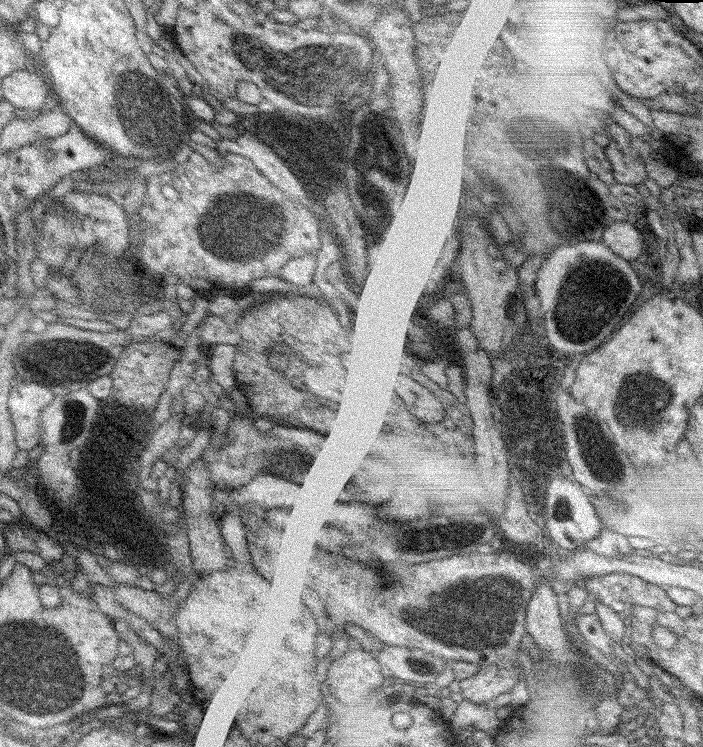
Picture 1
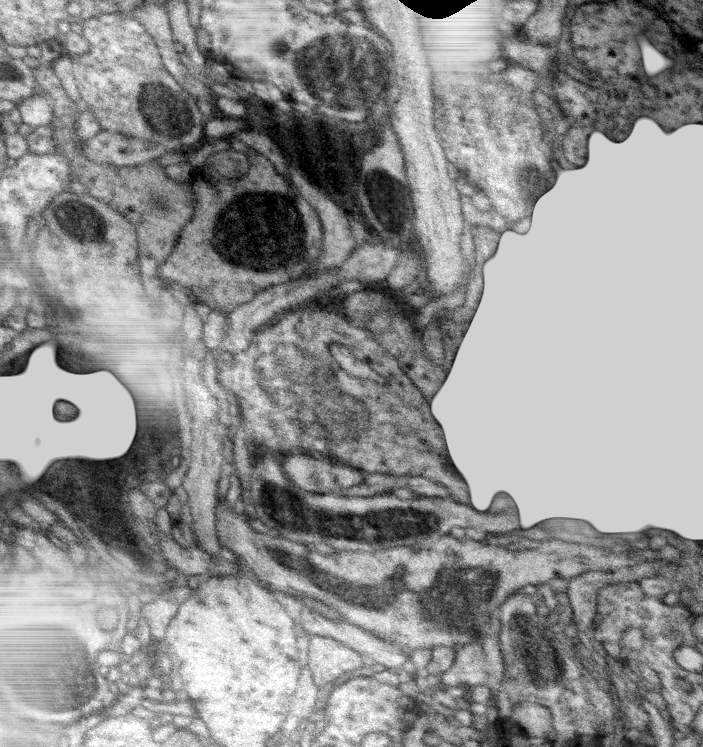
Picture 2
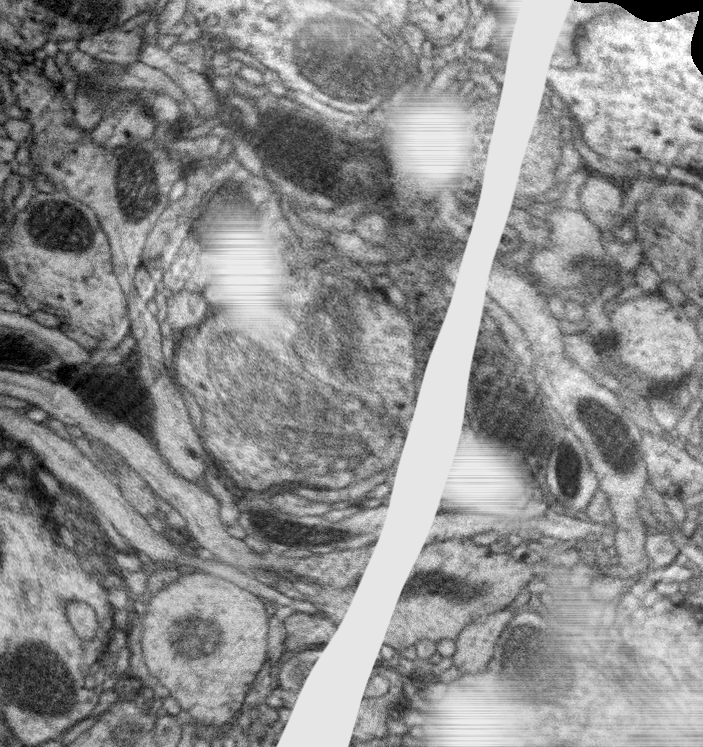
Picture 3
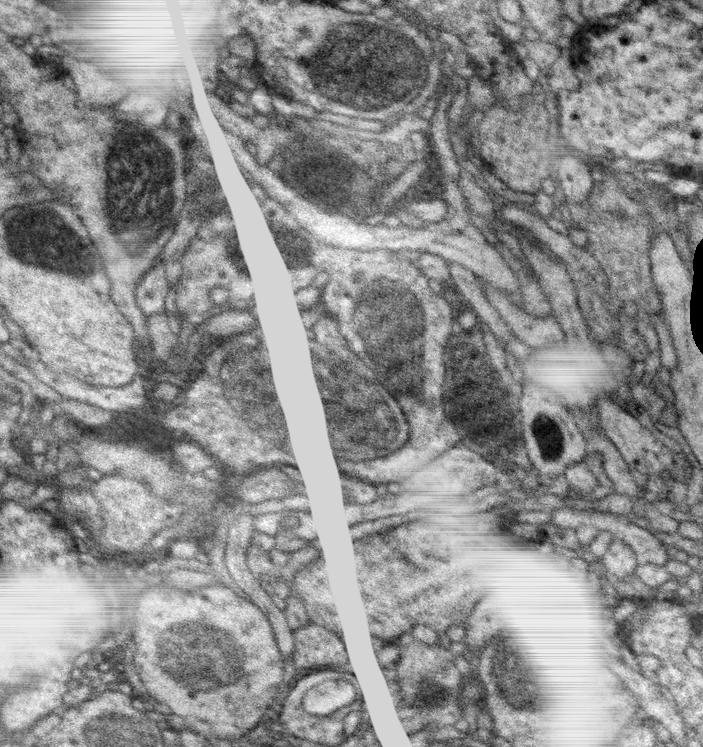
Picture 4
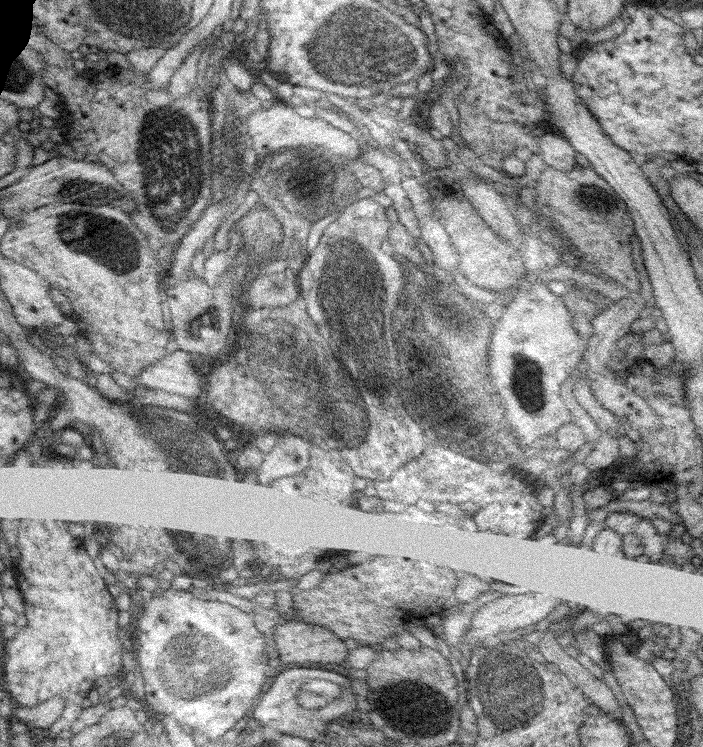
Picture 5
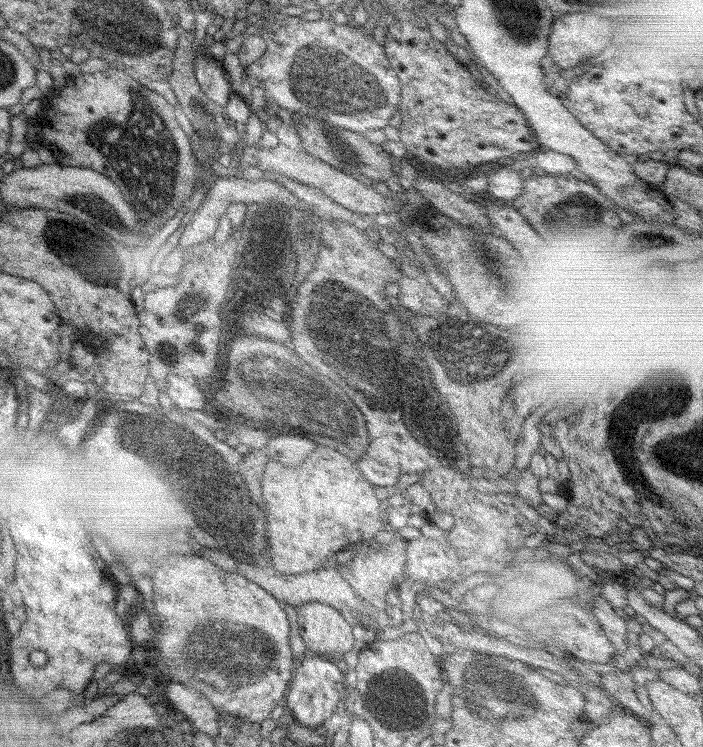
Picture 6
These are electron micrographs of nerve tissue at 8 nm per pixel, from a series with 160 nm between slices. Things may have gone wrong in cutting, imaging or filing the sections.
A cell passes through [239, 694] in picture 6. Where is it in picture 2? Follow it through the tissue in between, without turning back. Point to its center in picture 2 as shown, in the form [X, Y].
[235, 648]

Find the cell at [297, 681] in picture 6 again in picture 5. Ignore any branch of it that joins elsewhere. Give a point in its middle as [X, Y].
[277, 710]

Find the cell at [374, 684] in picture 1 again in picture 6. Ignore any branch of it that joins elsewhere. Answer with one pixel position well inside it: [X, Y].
[319, 629]

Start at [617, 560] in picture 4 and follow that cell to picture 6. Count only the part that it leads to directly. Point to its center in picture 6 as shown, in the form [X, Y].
[612, 624]

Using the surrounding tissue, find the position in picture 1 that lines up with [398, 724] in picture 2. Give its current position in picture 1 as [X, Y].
[416, 737]

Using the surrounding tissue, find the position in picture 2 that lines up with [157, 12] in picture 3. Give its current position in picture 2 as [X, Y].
[167, 17]

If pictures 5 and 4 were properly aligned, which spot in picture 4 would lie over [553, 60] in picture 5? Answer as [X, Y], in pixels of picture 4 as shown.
[562, 68]

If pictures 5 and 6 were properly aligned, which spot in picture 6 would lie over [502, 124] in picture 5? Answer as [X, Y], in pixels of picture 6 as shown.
[491, 154]

